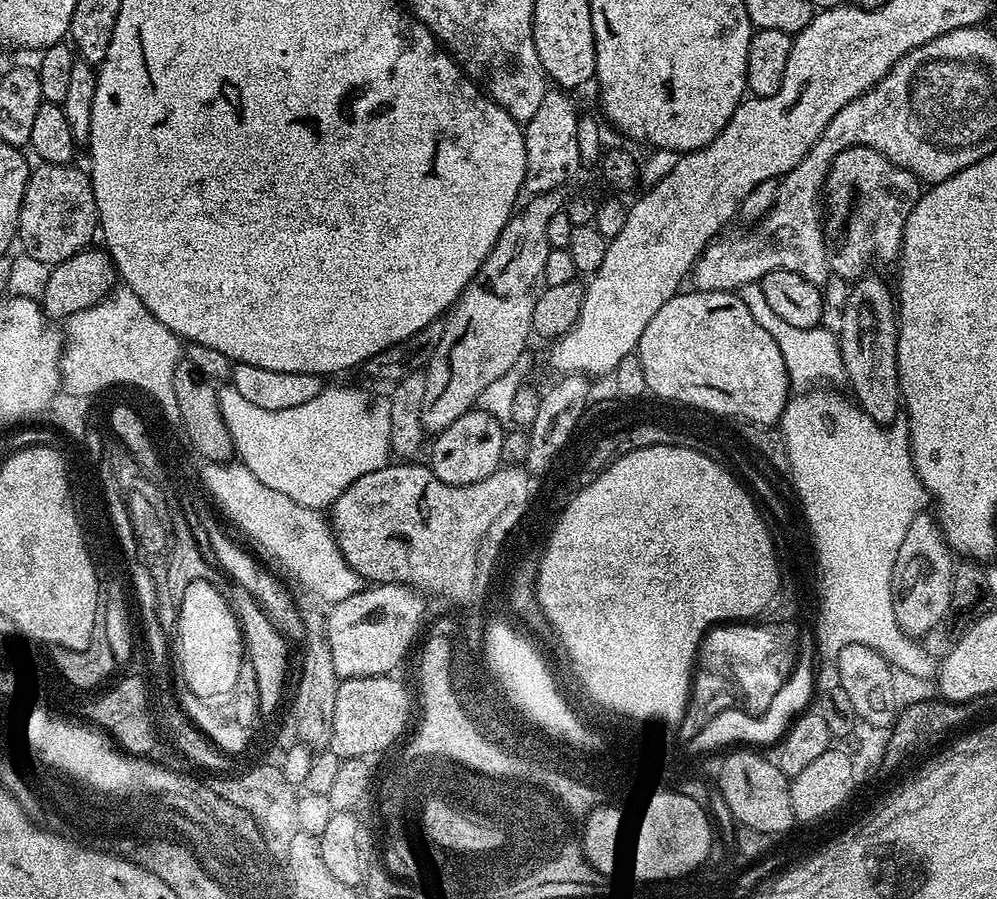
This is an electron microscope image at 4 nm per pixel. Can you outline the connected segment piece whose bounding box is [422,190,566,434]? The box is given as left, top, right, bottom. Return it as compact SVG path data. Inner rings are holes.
M557 190L553 192L538 193L533 195L528 201L529 204L521 203L513 212L512 217L506 222L506 226L502 230L502 234L498 236L498 242L494 244L494 250L490 250L490 254L486 258L486 262L482 262L482 266L478 270L478 274L474 274L474 278L466 286L466 290L456 299L445 319L445 333L442 334L442 340L438 344L438 348L434 350L433 356L426 365L424 377L426 378L426 395L422 398L422 422L424 423L425 433L435 434L446 430L446 426L450 426L450 422L462 418L462 414L473 411L476 399L491 386L495 380L503 378L507 372L511 373L516 367L518 358L525 355L528 344L528 336L533 335L532 319L534 318L534 306L538 303L538 298L544 293L546 287L544 283L544 275L546 274L546 254L550 254L552 247L546 238L546 222L550 222L550 218L554 218L554 214L558 214L566 204L566 196L564 192Z

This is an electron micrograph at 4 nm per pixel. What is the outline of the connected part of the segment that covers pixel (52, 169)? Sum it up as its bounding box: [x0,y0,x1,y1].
[18,162,98,266]

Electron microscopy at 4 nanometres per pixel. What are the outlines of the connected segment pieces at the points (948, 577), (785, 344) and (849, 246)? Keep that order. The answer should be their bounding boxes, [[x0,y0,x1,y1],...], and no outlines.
[[892,510,954,638],[738,283,845,390],[824,144,922,282]]

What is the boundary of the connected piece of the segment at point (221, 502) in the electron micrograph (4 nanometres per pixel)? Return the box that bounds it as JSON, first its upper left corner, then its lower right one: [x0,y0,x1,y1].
[198,462,362,606]

